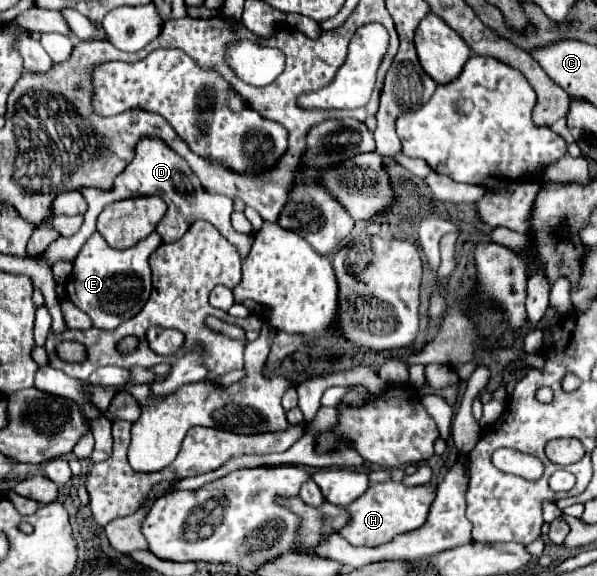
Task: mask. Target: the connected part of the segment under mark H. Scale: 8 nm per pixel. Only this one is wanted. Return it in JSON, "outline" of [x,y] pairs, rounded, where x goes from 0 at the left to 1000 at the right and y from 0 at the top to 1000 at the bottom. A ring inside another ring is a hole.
{"outline":[[[657,833],[640,840],[623,840],[600,868],[593,868],[583,878],[590,903],[580,917],[570,920],[570,927],[590,948],[640,948],[667,927],[700,920],[700,913],[714,906],[714,892],[720,889],[720,872],[727,872],[727,851],[730,847],[724,840],[683,847],[673,837],[657,837]]]}

